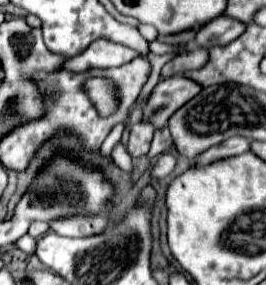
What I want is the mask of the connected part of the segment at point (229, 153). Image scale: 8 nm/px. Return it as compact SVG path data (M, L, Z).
M233 137L233 139L227 139L223 145L211 147L211 149L207 149L207 151L203 151L201 155L197 155L197 157L191 161L191 167L193 167L193 165L209 165L209 163L213 163L213 161L239 155L239 153L243 153L243 151L247 151L247 149L249 149L249 141L247 141L247 139L243 139L243 137Z

